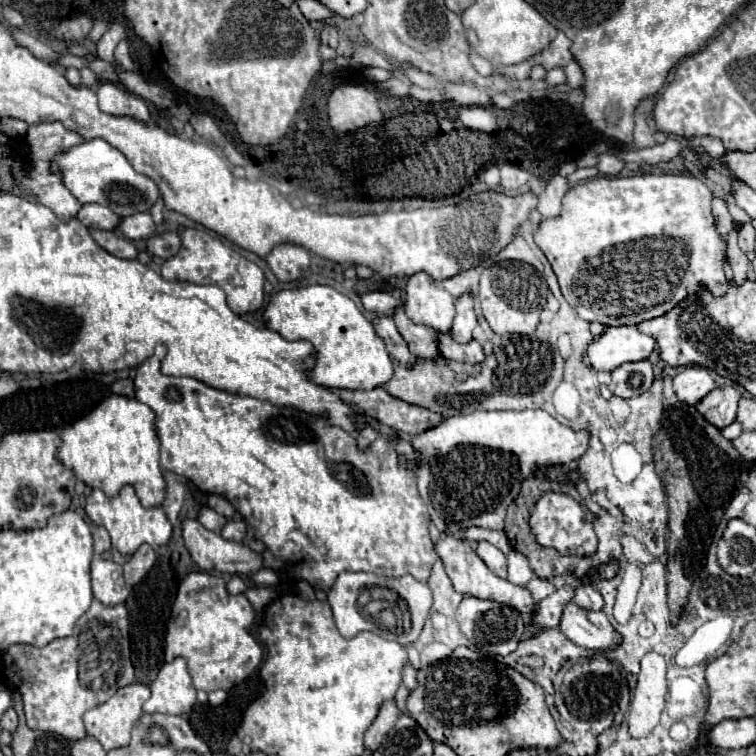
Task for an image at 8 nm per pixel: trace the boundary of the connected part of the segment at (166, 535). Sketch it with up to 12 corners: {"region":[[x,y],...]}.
{"region":[[133,487],[95,489],[85,513],[133,555],[171,539],[161,507],[143,507]]}

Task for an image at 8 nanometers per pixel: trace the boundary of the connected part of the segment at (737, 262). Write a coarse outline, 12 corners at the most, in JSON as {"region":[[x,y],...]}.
{"region":[[737,231],[727,237],[727,257],[735,285],[747,279],[747,255],[737,247]]}

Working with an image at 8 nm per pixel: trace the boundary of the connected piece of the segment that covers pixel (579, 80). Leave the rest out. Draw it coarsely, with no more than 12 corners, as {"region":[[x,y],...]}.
{"region":[[575,61],[565,67],[567,85],[579,89],[583,85],[583,71]]}

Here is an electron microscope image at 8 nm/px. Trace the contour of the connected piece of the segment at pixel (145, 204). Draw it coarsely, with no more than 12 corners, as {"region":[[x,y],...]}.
{"region":[[103,139],[55,155],[79,203],[149,211],[155,181]]}

